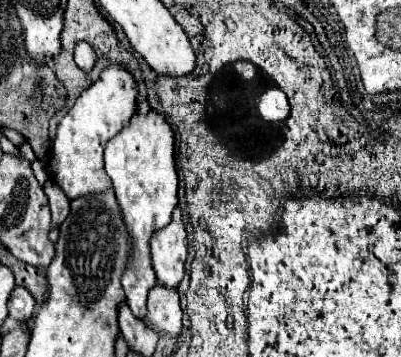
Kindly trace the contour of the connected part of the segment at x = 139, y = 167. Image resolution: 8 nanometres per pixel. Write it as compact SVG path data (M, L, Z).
M149 110L147 114L135 112L131 116L131 122L127 124L127 128L123 128L123 132L119 132L105 148L105 170L113 182L113 190L115 196L119 200L127 230L131 234L131 260L127 264L127 270L121 278L125 296L127 296L127 306L131 308L131 312L137 318L145 318L147 316L147 294L149 290L155 286L157 278L151 266L151 254L149 254L149 238L155 230L167 226L171 222L171 212L177 206L177 186L179 186L179 178L177 178L177 168L175 168L175 136L173 130L169 126L169 122L165 120L163 114Z

